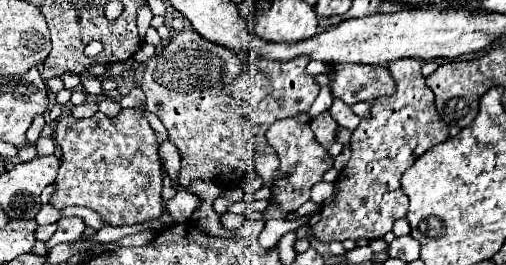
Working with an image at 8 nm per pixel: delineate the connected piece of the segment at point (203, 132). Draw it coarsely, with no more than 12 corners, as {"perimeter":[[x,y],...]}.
{"perimeter":[[196,31],[150,57],[140,87],[180,149],[180,187],[234,189],[270,123],[320,91],[306,57],[260,61],[272,93],[246,71]]}

